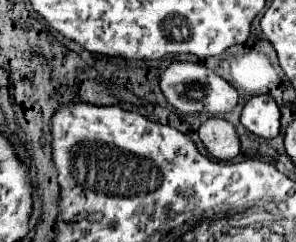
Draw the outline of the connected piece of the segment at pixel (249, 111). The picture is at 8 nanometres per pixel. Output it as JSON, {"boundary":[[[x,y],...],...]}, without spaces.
{"boundary":[[[252,96],[240,118],[242,126],[260,138],[274,138],[280,134],[280,110],[272,96]]]}

